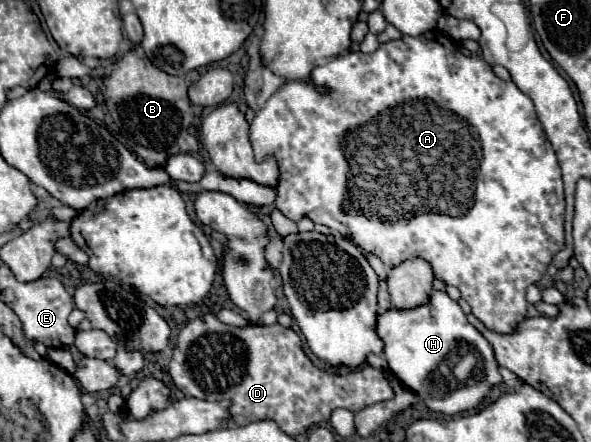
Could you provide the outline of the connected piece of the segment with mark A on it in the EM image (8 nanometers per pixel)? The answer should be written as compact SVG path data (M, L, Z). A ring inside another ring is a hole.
M428 31L420 37L404 35L402 39L382 43L370 55L360 53L360 51L350 51L340 57L334 57L326 65L320 65L312 71L312 81L316 85L330 87L328 95L320 95L310 83L302 83L302 81L284 83L268 99L266 107L254 117L254 121L250 125L248 139L252 143L258 163L264 161L266 157L274 157L280 167L280 183L276 187L276 201L274 201L274 205L280 213L284 213L292 221L300 221L306 213L310 213L314 209L324 209L324 211L332 213L332 217L340 225L346 227L346 237L352 243L356 243L360 249L364 249L372 255L380 257L382 263L388 267L396 267L404 259L416 259L416 257L428 261L432 265L434 277L444 281L446 285L454 285L460 291L462 299L466 299L470 303L474 315L490 331L508 335L508 333L516 331L518 325L526 319L526 307L528 307L526 287L536 285L546 275L546 269L552 263L552 257L560 249L564 249L564 189L562 189L560 165L556 161L554 149L552 149L550 141L546 139L546 133L544 133L540 121L536 119L532 99L528 99L528 95L524 95L512 81L498 79L484 59L466 57L460 53L460 49L448 37L444 37L444 43L440 39L442 39L440 31Z

